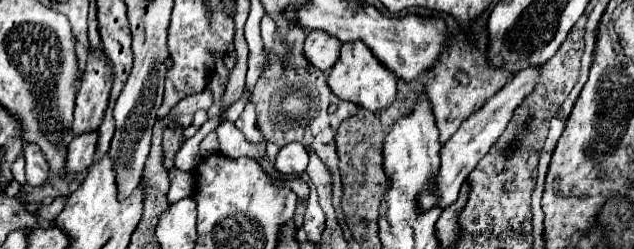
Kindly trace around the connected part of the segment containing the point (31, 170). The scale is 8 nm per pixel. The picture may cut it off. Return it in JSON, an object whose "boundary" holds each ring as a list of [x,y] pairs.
{"boundary":[[[25,143],[23,157],[27,161],[27,165],[25,165],[27,183],[29,185],[43,185],[49,177],[49,167],[47,167],[47,161],[45,161],[41,149],[35,143]]]}

